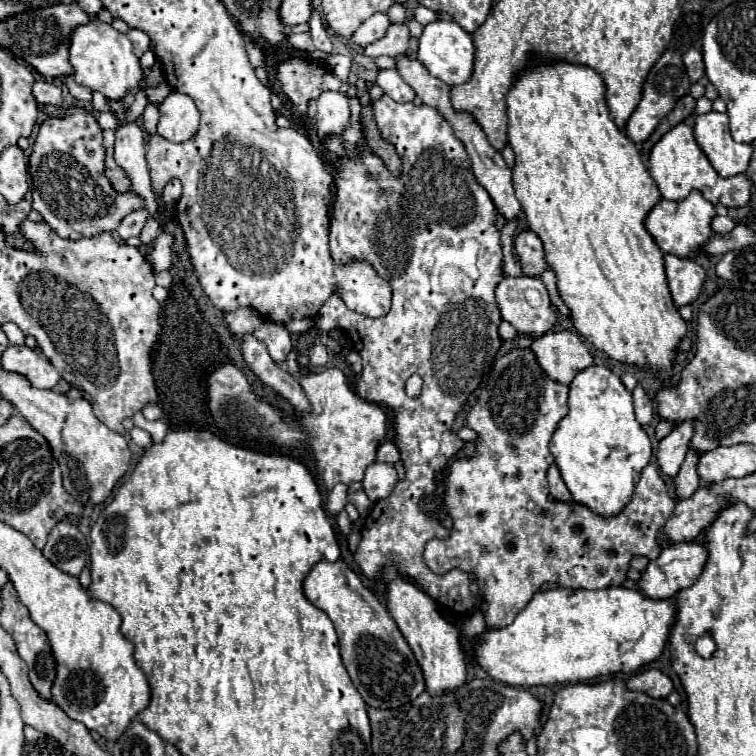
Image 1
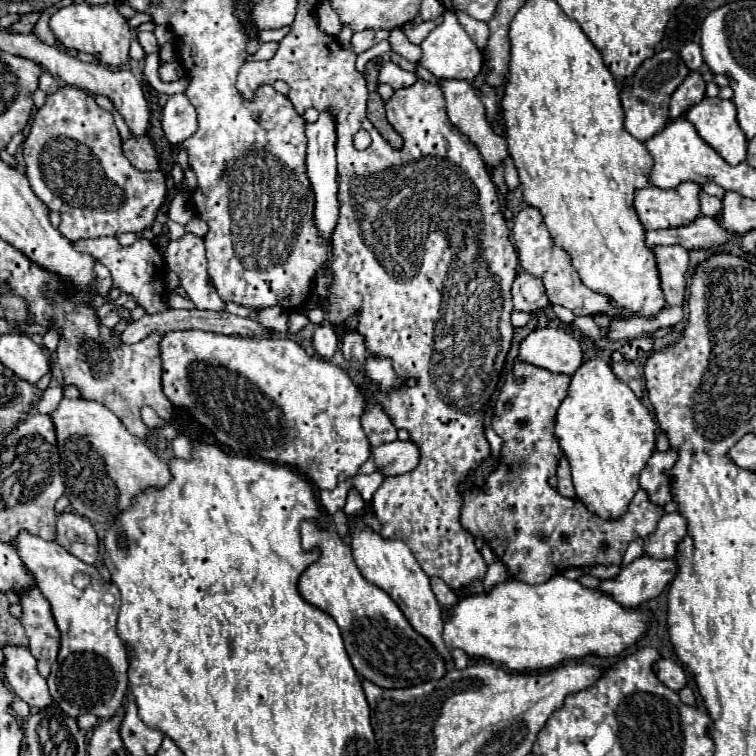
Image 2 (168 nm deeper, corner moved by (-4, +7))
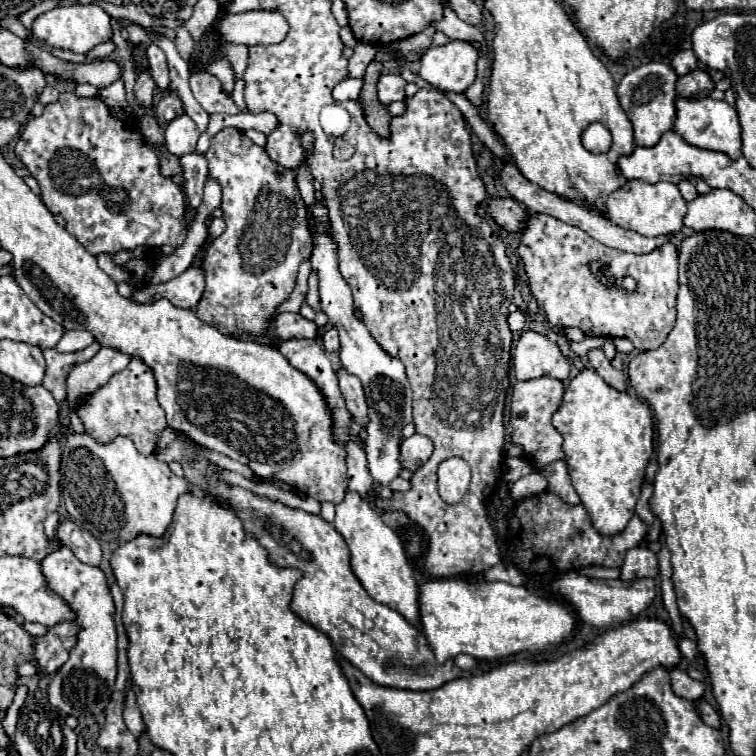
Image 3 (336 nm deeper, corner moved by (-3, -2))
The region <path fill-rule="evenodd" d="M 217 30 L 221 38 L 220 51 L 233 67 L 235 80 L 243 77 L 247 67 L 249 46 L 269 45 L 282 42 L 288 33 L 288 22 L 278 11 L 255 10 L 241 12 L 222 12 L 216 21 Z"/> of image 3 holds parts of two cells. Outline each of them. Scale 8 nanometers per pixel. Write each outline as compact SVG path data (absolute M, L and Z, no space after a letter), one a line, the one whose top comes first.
M278 11L222 12L216 25L221 41L234 45L277 44L288 33L288 22Z
M220 41L220 51L233 67L235 80L243 77L247 67L249 46L234 45Z

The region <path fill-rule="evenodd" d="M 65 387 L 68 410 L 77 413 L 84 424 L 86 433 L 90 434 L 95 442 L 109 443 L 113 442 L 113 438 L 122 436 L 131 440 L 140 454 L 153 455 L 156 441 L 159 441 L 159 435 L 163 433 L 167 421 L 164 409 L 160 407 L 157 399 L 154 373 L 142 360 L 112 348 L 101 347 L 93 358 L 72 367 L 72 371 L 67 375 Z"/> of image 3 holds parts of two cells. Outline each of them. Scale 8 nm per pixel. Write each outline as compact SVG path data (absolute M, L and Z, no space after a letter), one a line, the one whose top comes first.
M101 347L93 358L72 367L65 381L68 410L77 412L86 398L104 386L114 374L124 370L131 356L112 348Z
M133 357L124 370L114 374L104 386L100 386L92 396L86 398L76 413L84 424L86 433L90 434L95 442L109 443L113 442L113 438L122 436L131 440L138 452L144 456L153 455L156 441L159 441L159 435L163 433L164 427L167 425L164 409L160 407L157 399L157 384L154 373L142 360Z

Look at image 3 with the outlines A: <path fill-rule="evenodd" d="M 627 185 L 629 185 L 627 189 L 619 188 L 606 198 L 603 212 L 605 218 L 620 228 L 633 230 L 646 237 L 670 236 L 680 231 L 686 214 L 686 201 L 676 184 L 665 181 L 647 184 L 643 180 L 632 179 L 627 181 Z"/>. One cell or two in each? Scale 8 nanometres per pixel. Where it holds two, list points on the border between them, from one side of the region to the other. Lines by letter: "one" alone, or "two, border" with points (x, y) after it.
A: one

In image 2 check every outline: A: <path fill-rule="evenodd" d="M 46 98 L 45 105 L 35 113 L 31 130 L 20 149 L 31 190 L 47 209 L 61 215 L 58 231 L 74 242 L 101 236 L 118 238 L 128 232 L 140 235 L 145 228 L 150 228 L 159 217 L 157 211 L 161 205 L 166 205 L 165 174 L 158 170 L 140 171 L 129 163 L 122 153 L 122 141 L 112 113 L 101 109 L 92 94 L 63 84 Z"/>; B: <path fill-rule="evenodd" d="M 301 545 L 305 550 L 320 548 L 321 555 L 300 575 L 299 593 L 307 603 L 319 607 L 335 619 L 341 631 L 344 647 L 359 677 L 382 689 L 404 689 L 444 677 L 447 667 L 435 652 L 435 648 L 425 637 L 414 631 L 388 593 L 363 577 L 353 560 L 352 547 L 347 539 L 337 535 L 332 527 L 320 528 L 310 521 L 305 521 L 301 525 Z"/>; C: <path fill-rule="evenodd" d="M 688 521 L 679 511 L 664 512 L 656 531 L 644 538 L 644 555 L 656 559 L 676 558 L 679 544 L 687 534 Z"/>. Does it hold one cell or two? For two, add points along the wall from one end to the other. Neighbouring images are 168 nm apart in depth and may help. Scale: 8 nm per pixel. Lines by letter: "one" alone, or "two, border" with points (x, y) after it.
A: one
B: one
C: one

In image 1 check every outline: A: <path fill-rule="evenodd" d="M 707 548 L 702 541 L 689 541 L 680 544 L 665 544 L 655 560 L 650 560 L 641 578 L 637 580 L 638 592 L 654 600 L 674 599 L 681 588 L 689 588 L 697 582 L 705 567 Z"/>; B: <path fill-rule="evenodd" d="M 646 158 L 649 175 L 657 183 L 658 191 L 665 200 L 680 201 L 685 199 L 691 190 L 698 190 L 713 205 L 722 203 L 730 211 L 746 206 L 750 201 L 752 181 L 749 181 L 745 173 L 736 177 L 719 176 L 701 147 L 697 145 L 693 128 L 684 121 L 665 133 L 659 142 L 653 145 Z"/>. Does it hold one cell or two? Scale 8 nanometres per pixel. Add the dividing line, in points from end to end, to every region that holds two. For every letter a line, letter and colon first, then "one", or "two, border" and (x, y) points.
A: one
B: one

